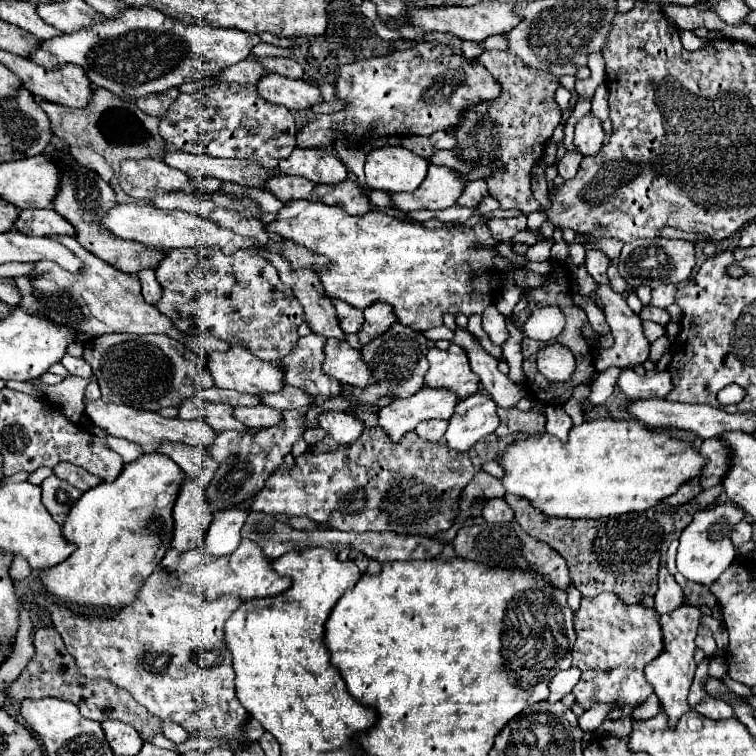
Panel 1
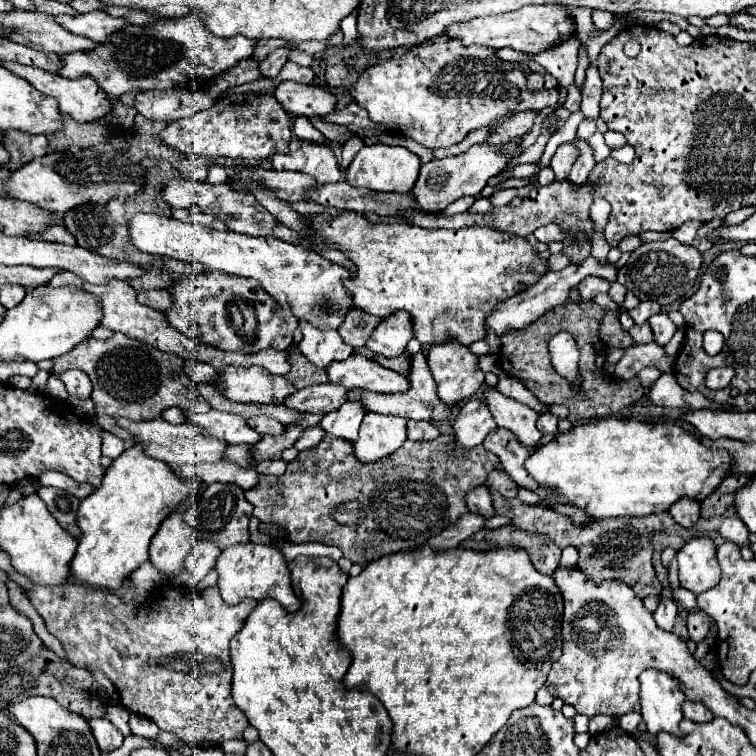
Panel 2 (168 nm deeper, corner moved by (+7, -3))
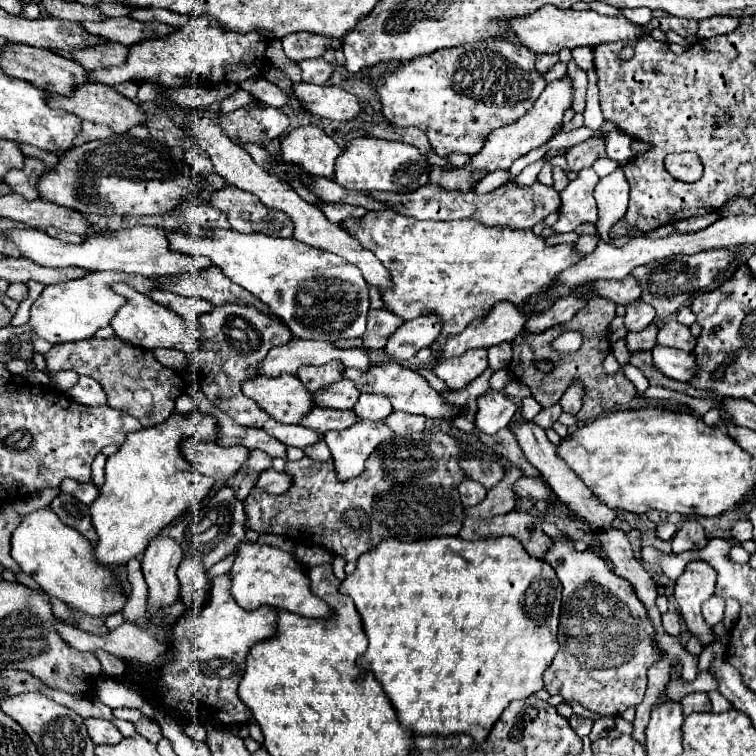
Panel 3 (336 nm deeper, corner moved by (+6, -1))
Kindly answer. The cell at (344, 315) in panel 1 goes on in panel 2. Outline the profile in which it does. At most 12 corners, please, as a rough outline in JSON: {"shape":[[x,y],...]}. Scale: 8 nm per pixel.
{"shape":[[353,309],[339,335],[351,347],[365,347],[381,317]]}

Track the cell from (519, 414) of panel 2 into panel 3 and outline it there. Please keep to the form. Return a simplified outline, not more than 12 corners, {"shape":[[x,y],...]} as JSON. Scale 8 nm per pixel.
{"shape":[[512,421],[526,459],[592,529],[614,521],[534,421]]}

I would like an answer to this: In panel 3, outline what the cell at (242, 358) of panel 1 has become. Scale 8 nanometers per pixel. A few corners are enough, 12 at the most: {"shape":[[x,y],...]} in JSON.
{"shape":[[256,375],[242,391],[280,423],[312,409],[300,379]]}

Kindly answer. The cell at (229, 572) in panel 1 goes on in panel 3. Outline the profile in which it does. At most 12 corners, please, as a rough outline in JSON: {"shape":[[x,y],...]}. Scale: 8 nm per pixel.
{"shape":[[244,541],[230,593],[244,609],[328,617],[298,561]]}

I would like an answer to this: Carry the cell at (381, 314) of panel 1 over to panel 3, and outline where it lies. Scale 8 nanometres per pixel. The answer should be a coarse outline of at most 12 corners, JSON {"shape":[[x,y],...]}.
{"shape":[[420,315],[404,321],[384,351],[406,361],[440,337],[440,319]]}

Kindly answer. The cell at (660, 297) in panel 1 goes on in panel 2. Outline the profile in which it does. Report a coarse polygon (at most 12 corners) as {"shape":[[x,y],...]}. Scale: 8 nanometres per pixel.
{"shape":[[641,301],[627,313],[635,325],[643,325],[651,315],[661,313],[655,301]]}

